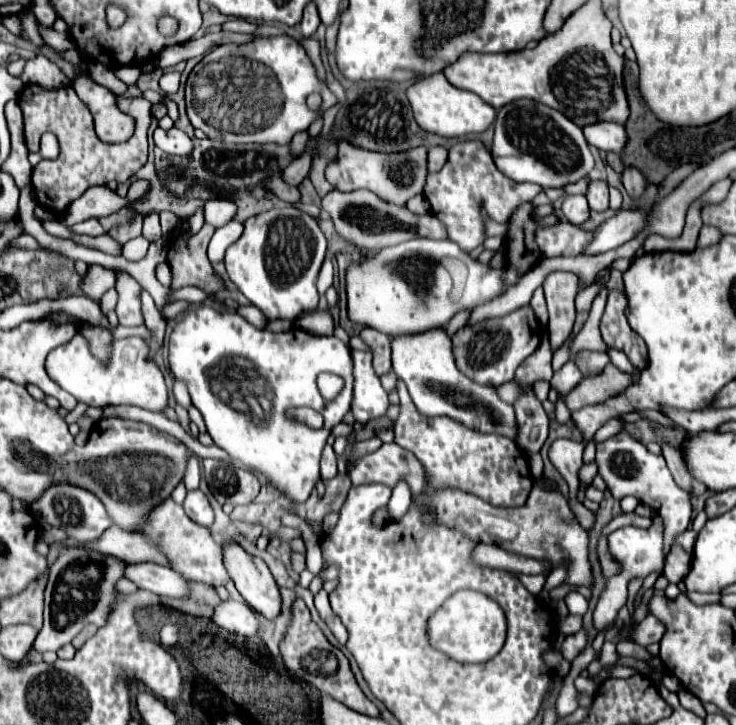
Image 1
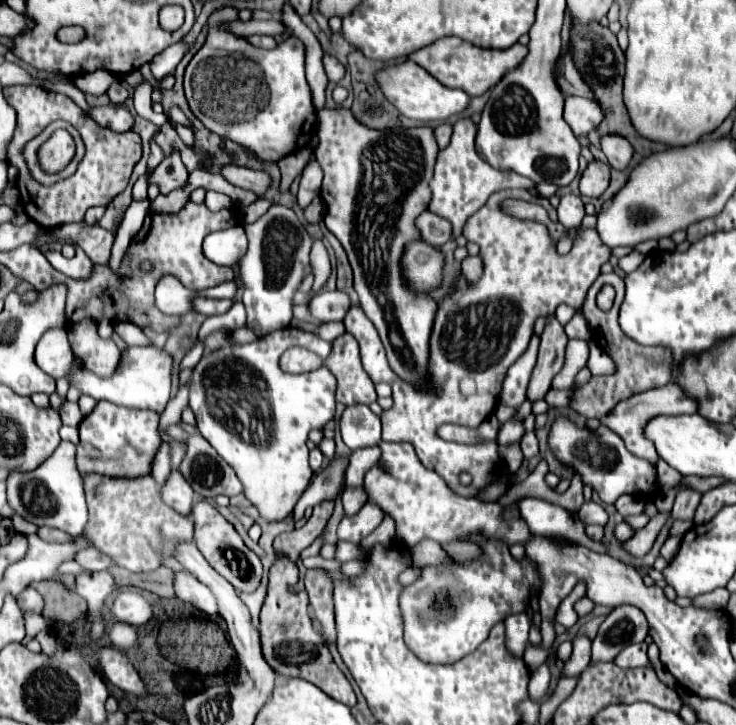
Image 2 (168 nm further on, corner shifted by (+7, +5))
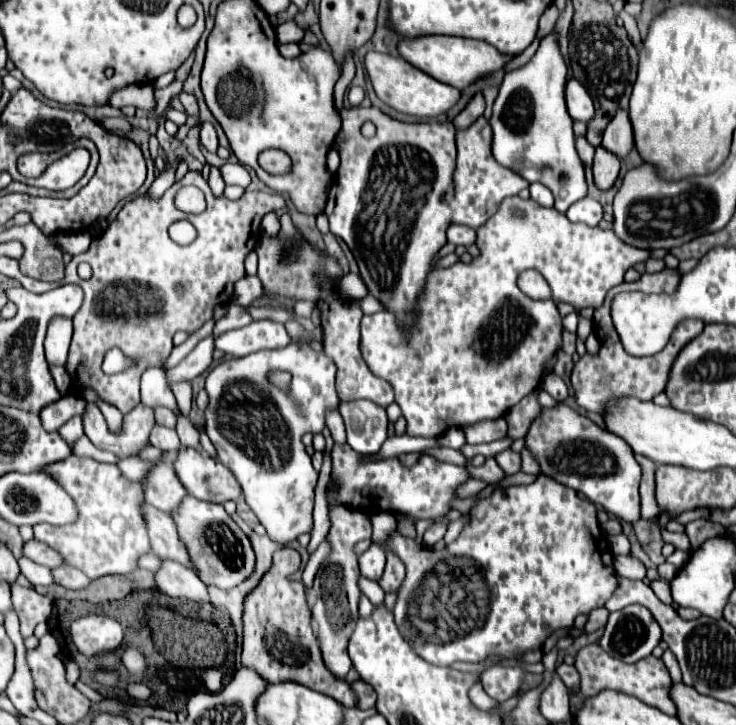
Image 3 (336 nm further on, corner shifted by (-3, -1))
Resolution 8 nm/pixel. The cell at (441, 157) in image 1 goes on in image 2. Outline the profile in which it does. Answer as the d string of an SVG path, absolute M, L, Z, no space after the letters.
M439 125L433 133L435 133L435 141L437 141L439 149L445 149L451 139L451 125Z

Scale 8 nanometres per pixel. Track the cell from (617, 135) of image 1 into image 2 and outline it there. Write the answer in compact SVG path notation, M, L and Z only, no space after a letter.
M567 97L565 99L565 121L569 127L573 127L573 133L579 135L589 135L595 131L601 121L603 121L603 109L599 103L581 99L581 97Z

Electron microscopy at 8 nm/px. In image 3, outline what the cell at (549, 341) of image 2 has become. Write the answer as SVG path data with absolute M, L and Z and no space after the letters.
M537 389L523 397L519 405L511 407L505 415L507 419L507 437L509 439L521 439L527 433L527 427L531 425L531 421L535 419L535 415L539 415L541 407L537 403Z

